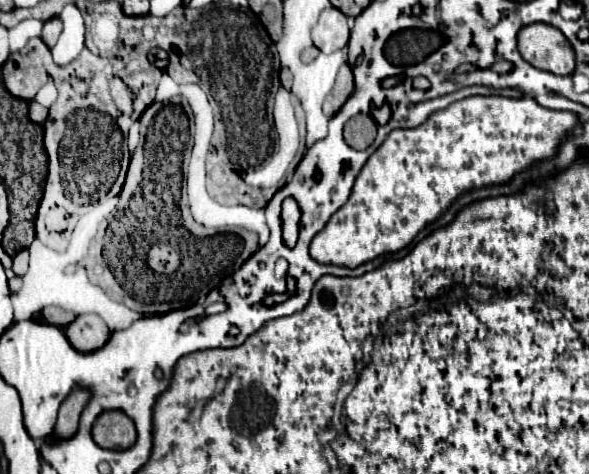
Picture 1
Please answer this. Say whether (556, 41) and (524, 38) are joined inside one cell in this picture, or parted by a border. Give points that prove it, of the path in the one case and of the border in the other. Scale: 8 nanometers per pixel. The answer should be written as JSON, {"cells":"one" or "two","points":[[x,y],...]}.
{"cells":"one","points":[[539,45]]}

